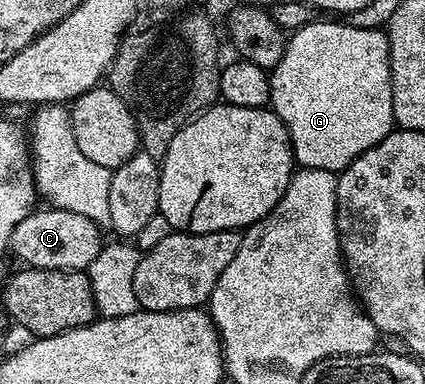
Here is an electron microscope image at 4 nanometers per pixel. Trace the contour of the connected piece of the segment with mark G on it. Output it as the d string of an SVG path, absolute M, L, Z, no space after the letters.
M313 21L299 27L297 31L291 32L287 36L288 44L282 53L282 61L271 68L270 71L270 107L276 112L276 116L284 123L288 131L288 136L292 142L292 154L295 162L301 168L326 169L337 173L344 171L355 161L366 149L378 145L394 129L392 117L392 74L390 73L390 45L388 44L387 34L380 29L362 29L355 27L350 21L332 21L336 23L319 23Z

